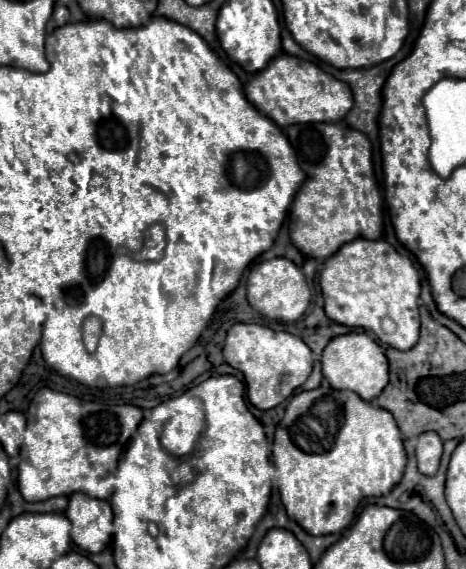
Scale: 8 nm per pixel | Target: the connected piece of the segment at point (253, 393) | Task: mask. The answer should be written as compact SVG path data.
M234 323L230 327L224 343L224 359L244 373L248 399L256 409L272 409L280 405L294 393L294 389L302 387L312 373L312 351L300 337L254 323Z

